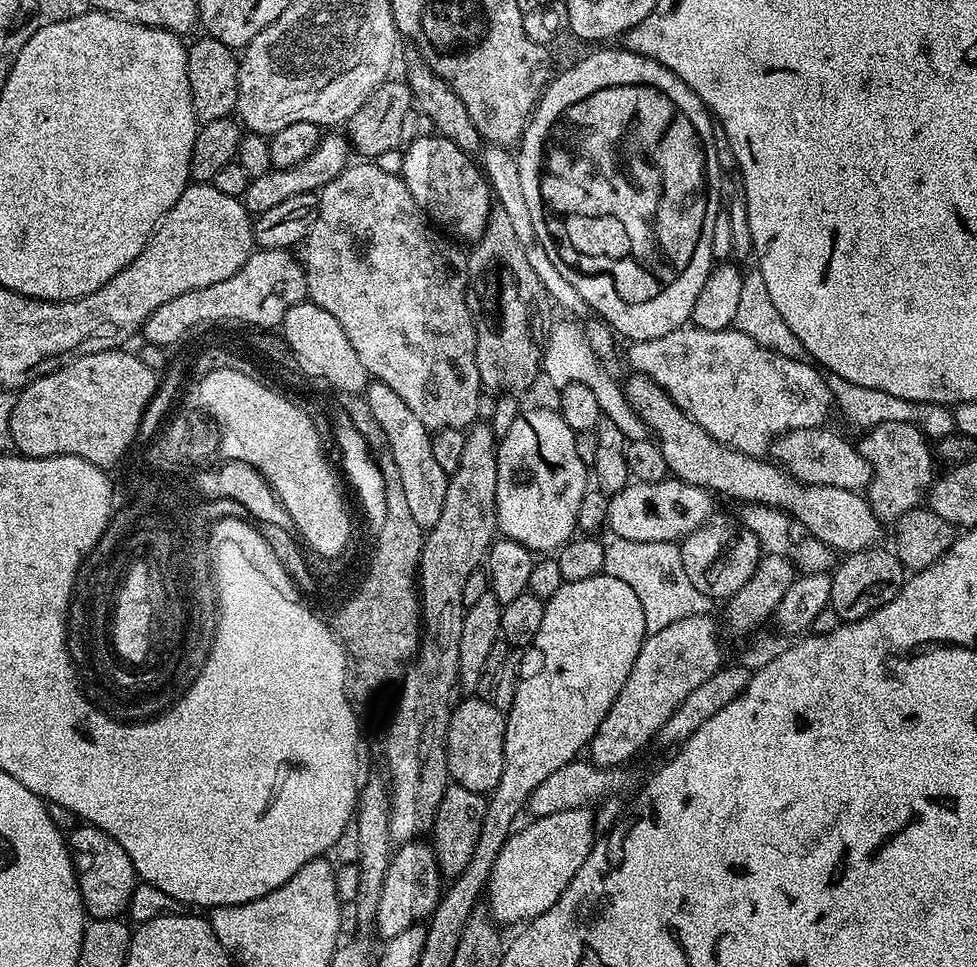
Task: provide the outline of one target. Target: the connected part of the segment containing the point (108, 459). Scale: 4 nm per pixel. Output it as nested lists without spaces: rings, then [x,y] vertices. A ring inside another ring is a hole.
[[[111,348],[105,352],[75,357],[61,368],[55,368],[50,374],[40,376],[19,389],[10,416],[11,447],[22,456],[77,456],[94,466],[112,470],[127,454],[128,447],[137,443],[139,424],[158,387],[158,376],[152,373],[151,366],[146,361],[139,360],[134,353],[124,351],[128,350]]]

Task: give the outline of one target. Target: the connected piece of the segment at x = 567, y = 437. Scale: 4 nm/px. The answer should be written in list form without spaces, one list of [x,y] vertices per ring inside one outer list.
[[[528,406],[497,443],[496,522],[503,539],[518,542],[534,554],[552,554],[577,535],[578,506],[582,506],[582,498],[590,488],[590,468],[582,462],[582,458],[578,458],[575,437],[576,433],[566,426],[559,412]]]

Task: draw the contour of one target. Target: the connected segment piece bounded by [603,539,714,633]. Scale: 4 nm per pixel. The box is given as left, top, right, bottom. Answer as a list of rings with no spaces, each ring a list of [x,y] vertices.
[[[613,539],[606,547],[606,562],[604,563],[603,575],[618,578],[618,582],[626,582],[626,586],[630,586],[630,590],[634,590],[634,594],[638,594],[638,602],[642,602],[642,614],[646,614],[646,633],[657,632],[666,626],[671,626],[673,622],[679,622],[681,618],[694,618],[711,613],[714,608],[714,602],[706,594],[702,594],[698,590],[698,586],[694,586],[694,582],[690,582],[689,576],[686,575],[686,569],[682,567],[682,554],[680,553],[679,543],[673,542],[663,544],[662,542],[630,542],[629,540]]]

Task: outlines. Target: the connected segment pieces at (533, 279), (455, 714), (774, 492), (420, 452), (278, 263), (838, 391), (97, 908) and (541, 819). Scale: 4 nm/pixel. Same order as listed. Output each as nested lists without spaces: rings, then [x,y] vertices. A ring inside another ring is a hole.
[[[493,207],[486,222],[486,230],[471,248],[472,253],[469,251],[466,256],[466,298],[475,326],[475,364],[478,366],[480,383],[487,391],[496,390],[500,394],[523,393],[533,384],[533,379],[539,375],[543,365],[544,344],[552,325],[551,303],[538,274],[534,273],[527,261],[504,209]]]
[[[487,699],[459,701],[453,707],[448,727],[448,775],[466,790],[488,794],[498,786],[504,765],[504,717]]]
[[[639,374],[629,375],[629,380],[623,381],[624,397],[628,404],[642,418],[642,422],[648,428],[662,450],[662,458],[666,458],[666,466],[669,473],[675,479],[684,484],[693,484],[699,488],[705,488],[707,492],[719,494],[725,492],[732,500],[744,500],[745,505],[764,504],[767,508],[778,508],[788,513],[789,517],[797,525],[805,528],[807,535],[813,540],[822,542],[836,554],[857,552],[863,548],[871,548],[879,545],[880,528],[882,521],[876,517],[871,504],[860,492],[842,490],[838,486],[822,486],[821,484],[803,484],[801,480],[793,480],[779,464],[768,458],[742,454],[738,450],[728,448],[722,442],[715,440],[698,422],[694,422],[688,415],[676,405],[661,388],[649,378]]]
[[[366,394],[366,398],[370,402],[374,418],[378,418],[382,430],[386,430],[394,462],[398,465],[398,472],[402,474],[402,490],[406,494],[406,503],[410,505],[410,518],[414,518],[420,528],[433,528],[438,518],[442,518],[442,502],[446,502],[449,473],[444,472],[442,466],[438,466],[438,458],[434,458],[430,429],[418,422],[418,417],[410,411],[410,406],[405,406],[404,414],[392,416],[392,404],[376,404],[376,394]]]
[[[282,248],[253,251],[242,270],[226,278],[226,282],[214,282],[214,286],[190,290],[186,294],[178,294],[178,298],[170,298],[170,302],[162,302],[162,306],[158,306],[158,310],[154,310],[144,323],[142,336],[155,346],[161,346],[165,341],[175,340],[192,321],[217,316],[240,316],[240,319],[259,323],[264,330],[275,329],[286,310],[301,303],[308,294],[303,263],[292,255],[291,251]]]
[[[829,375],[827,381],[838,412],[840,408],[841,414],[856,428],[870,430],[886,422],[902,422],[914,425],[932,442],[946,438],[946,434],[956,431],[956,423],[952,417],[953,409],[949,405],[923,404],[910,402],[906,398],[894,398],[894,394],[886,394],[886,390],[870,390],[870,386],[854,386],[854,382],[846,382],[846,378],[834,375]]]
[[[77,826],[73,832],[67,833],[66,839],[85,913],[94,920],[123,917],[128,910],[130,894],[134,894],[138,883],[130,854],[126,854],[126,850],[122,850],[122,846],[118,846],[118,842],[101,828]]]
[[[591,807],[558,810],[558,814],[535,817],[533,824],[513,831],[502,850],[498,850],[498,858],[494,858],[486,889],[487,899],[492,899],[490,916],[497,925],[523,925],[558,902],[562,890],[582,870],[582,862],[586,862],[593,844],[597,843],[592,812]]]

